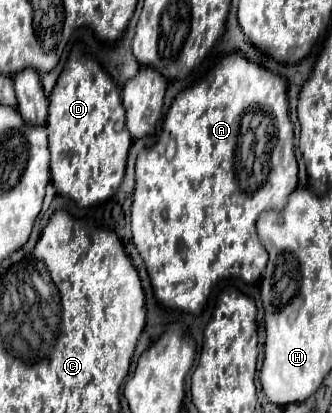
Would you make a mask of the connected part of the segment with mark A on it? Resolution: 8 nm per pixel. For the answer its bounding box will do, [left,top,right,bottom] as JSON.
[131,53,299,313]

